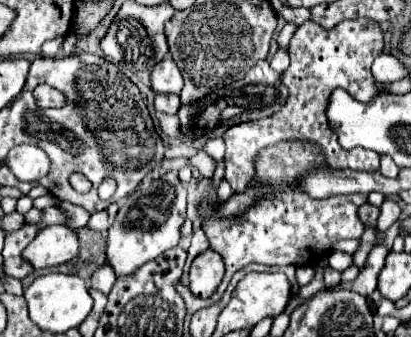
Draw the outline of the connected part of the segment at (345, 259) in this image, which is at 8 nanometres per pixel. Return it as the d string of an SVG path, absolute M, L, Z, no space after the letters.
M334 251L330 255L330 267L336 269L336 271L346 271L348 267L352 265L352 257L348 253L342 253L342 251Z

